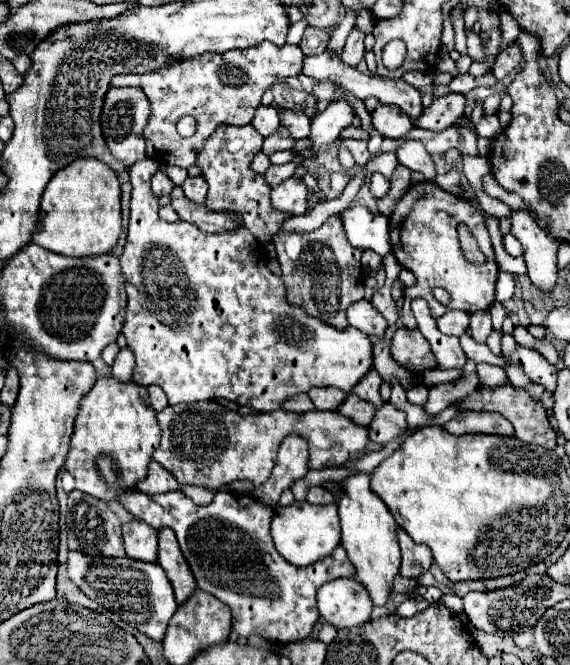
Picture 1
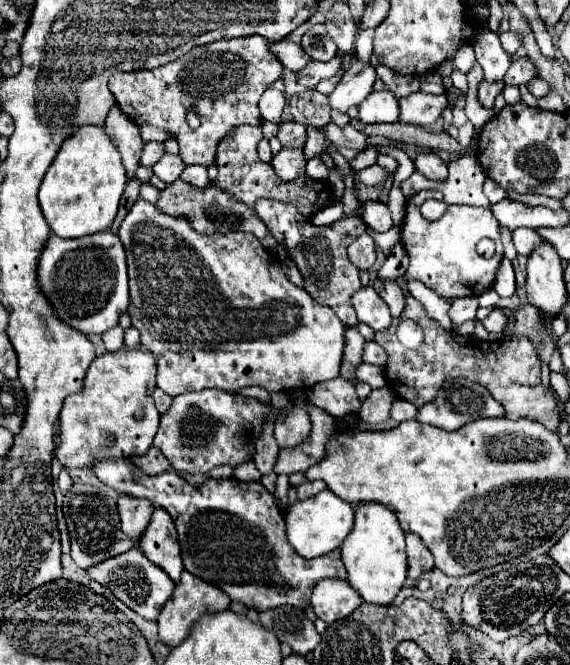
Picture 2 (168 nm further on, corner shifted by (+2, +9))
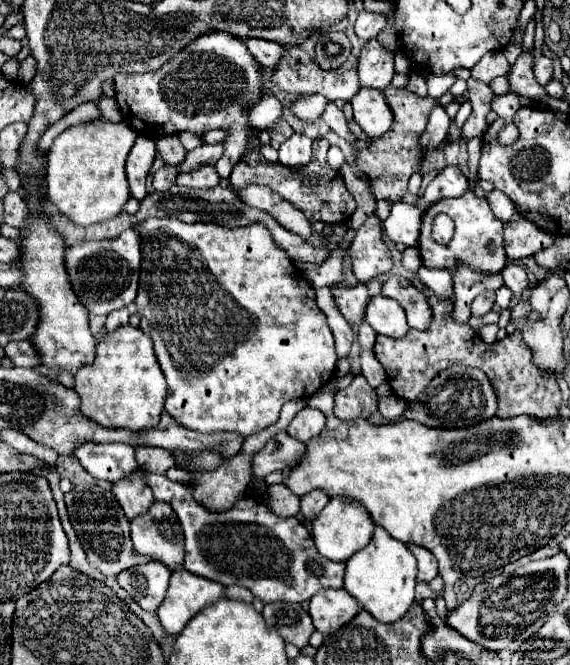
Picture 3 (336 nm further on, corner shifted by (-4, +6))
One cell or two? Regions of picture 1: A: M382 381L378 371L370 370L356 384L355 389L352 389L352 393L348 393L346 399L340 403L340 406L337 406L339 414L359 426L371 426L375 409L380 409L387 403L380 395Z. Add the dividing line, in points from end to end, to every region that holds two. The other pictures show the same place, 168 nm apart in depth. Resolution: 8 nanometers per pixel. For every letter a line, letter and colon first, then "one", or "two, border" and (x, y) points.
A: two, border (352, 393), (356, 393), (367, 400), (374, 409)

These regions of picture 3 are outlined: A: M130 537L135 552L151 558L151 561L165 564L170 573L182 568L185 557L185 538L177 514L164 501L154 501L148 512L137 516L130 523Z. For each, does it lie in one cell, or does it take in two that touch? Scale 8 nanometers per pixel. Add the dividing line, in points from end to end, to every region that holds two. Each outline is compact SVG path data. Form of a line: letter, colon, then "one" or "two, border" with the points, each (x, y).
A: one

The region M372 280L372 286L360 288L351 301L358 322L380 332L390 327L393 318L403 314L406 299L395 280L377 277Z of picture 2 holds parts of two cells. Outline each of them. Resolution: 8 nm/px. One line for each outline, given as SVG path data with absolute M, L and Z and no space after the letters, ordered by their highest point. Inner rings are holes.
M374 277L372 288L388 304L392 318L398 318L406 307L405 295L402 287L393 279Z
M372 286L360 288L354 293L351 301L358 322L366 324L375 332L390 327L393 318L388 304L374 291Z

